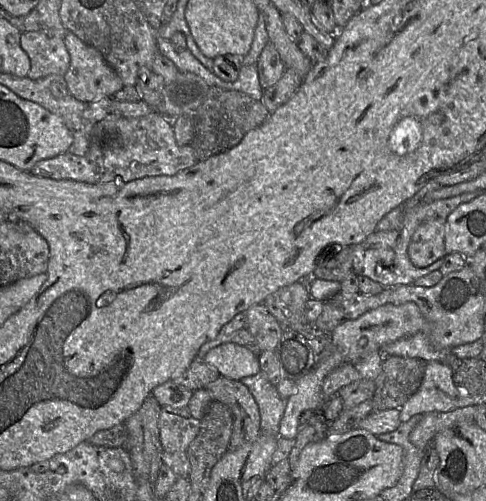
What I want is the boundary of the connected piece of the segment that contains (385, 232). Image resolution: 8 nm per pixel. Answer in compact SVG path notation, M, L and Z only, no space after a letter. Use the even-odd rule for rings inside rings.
M404 203L392 209L376 225L376 230L364 241L352 246L353 271L357 276L365 276L385 287L414 285L415 281L429 273L439 270L443 259L439 259L426 268L414 266L408 256L408 242L400 234L404 227Z

